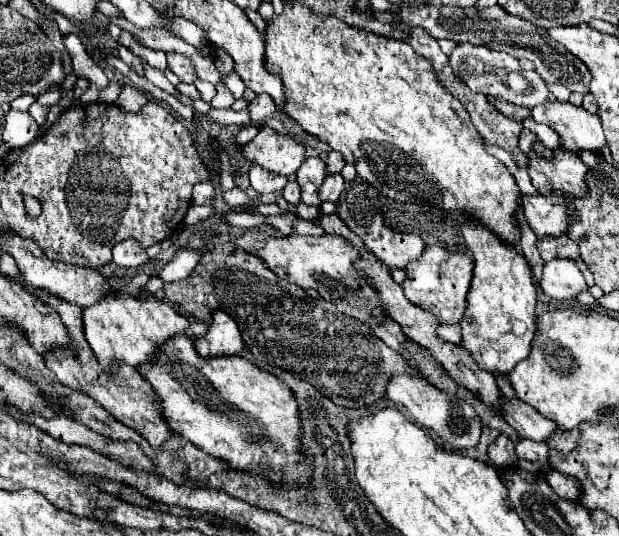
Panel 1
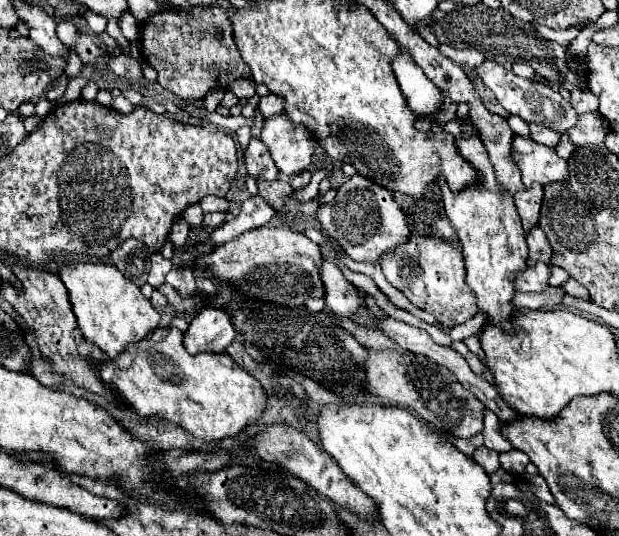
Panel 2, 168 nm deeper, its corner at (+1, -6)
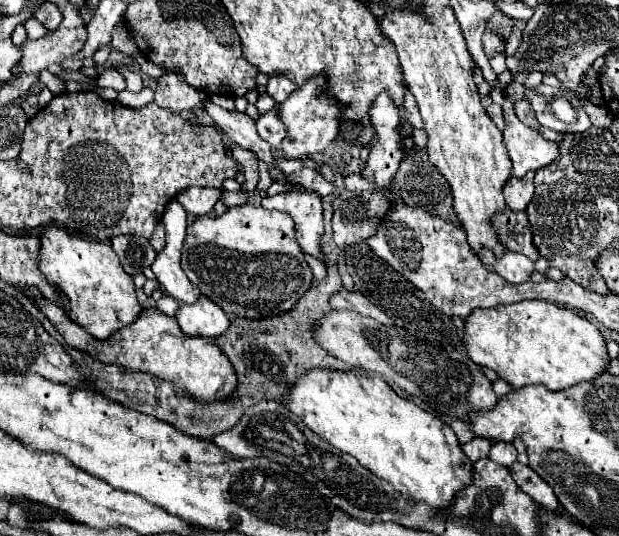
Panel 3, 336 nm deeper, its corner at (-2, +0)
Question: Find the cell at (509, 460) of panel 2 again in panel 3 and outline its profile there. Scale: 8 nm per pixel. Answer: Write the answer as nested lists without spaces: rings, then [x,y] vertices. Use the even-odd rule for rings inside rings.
[[[495,442],[493,448],[489,450],[489,460],[503,466],[511,466],[517,460],[517,450],[509,442]]]

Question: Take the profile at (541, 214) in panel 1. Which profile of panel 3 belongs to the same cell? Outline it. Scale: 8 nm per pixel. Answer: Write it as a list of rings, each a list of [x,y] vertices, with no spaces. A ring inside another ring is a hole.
[[[535,172],[525,174],[525,178],[515,178],[511,176],[509,182],[503,188],[503,196],[507,200],[507,206],[515,212],[525,210],[527,204],[533,200],[533,192],[535,192],[535,184],[533,184],[533,176]]]

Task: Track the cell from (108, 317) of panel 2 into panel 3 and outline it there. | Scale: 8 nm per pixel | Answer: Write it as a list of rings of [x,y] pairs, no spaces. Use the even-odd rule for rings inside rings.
[[[49,226],[41,236],[39,266],[53,282],[69,296],[71,320],[81,324],[99,342],[109,340],[111,334],[135,322],[141,314],[141,304],[135,294],[133,278],[123,270],[119,256],[109,244],[87,242],[83,238],[69,236],[65,230]]]

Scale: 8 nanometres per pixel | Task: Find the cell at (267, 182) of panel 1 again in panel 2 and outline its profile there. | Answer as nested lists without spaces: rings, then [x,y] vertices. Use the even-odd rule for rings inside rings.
[[[252,138],[246,150],[246,170],[254,178],[266,178],[266,180],[276,180],[278,168],[270,156],[270,150],[262,140]]]

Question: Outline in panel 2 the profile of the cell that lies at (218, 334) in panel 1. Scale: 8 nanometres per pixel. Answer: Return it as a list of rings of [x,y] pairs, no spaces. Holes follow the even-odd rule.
[[[200,308],[184,332],[184,348],[190,354],[224,352],[234,340],[236,330],[230,316],[220,308]]]

